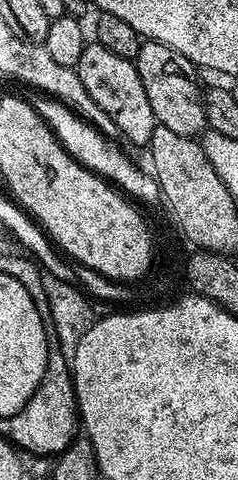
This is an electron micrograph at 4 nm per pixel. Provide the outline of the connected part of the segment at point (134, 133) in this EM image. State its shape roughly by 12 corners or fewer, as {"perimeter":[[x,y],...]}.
{"perimeter":[[97,40],[80,52],[81,83],[145,147],[155,128],[133,61]]}

